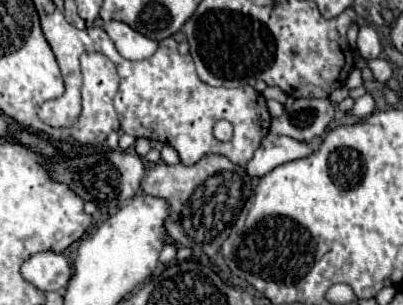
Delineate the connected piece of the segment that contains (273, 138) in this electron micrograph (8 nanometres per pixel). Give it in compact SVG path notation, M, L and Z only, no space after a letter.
M268 134L268 136L264 136L260 148L254 152L250 162L246 164L246 172L252 178L262 178L276 166L304 158L310 152L312 152L312 148L304 142L294 142L294 138Z

